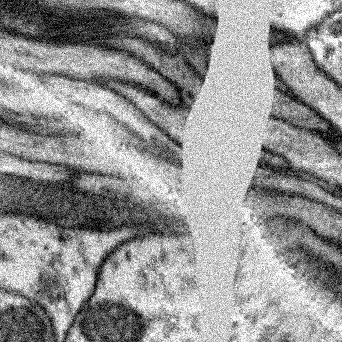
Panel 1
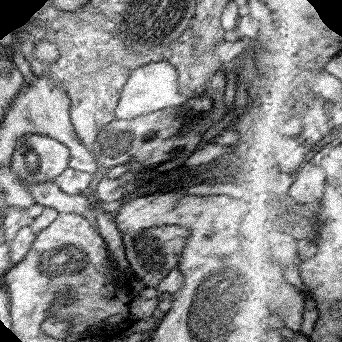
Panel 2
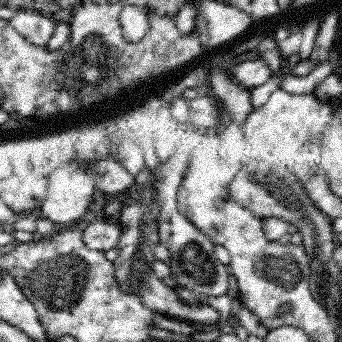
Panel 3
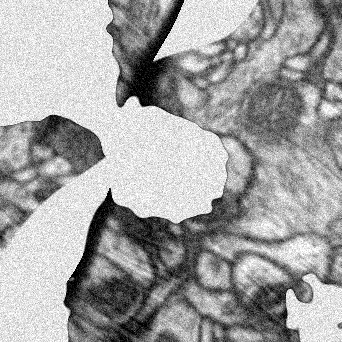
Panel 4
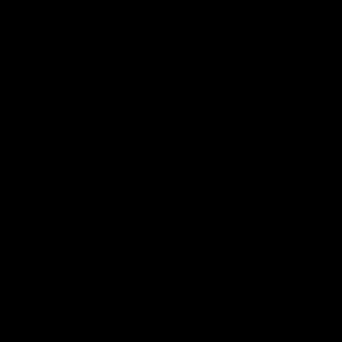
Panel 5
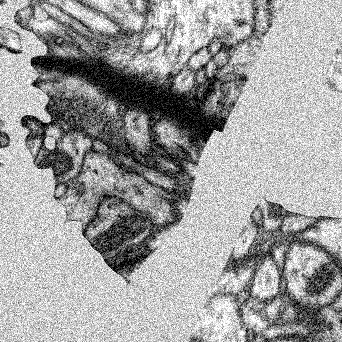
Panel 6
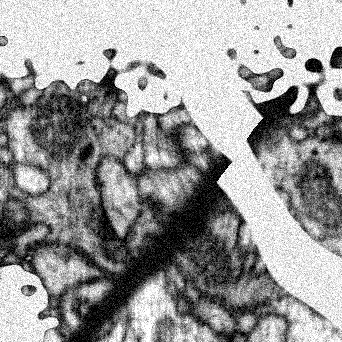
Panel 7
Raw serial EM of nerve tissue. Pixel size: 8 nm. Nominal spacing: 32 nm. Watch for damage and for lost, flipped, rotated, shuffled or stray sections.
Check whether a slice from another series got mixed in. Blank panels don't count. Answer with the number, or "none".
1

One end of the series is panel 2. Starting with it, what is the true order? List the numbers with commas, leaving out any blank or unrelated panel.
2, 4, 6, 7, 3

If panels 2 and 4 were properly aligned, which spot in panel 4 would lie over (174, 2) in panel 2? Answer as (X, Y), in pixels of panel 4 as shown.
(271, 91)

